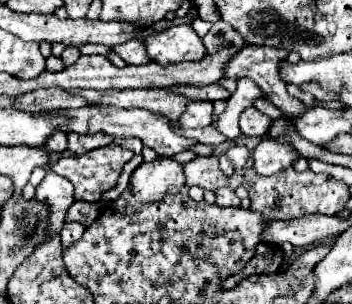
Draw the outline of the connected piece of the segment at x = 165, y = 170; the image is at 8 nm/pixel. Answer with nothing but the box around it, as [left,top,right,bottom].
[129,158,183,202]

